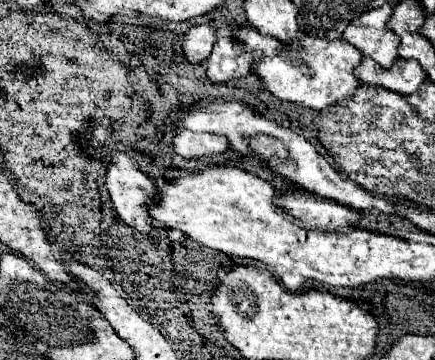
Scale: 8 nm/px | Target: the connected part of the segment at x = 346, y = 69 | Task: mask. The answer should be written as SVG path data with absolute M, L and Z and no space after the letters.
M250 24L242 30L236 30L234 38L244 42L244 46L254 54L254 74L262 78L266 88L276 98L298 102L314 110L324 110L336 106L346 98L352 98L352 94L360 86L360 80L356 78L354 70L364 60L364 56L358 48L342 42L342 38L328 40L300 34L300 50L292 50L270 36L262 36Z

